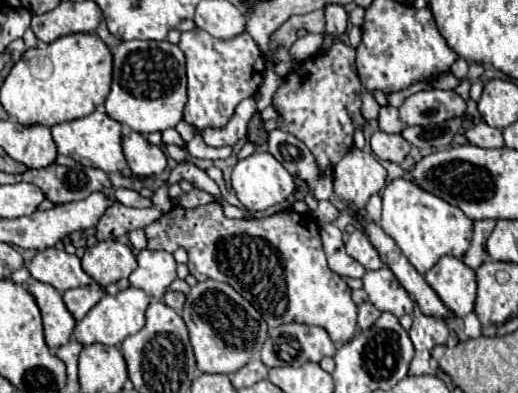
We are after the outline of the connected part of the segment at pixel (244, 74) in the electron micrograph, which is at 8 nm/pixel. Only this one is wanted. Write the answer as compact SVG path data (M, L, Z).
M194 27L180 35L178 47L186 55L186 75L188 75L188 103L184 107L184 121L198 131L208 127L226 127L234 117L240 101L256 93L262 83L264 55L260 47L244 31L234 39L214 39L210 33Z

